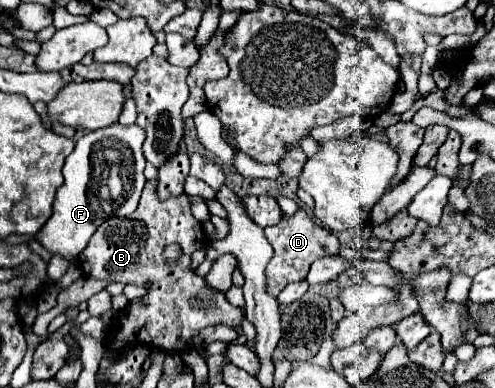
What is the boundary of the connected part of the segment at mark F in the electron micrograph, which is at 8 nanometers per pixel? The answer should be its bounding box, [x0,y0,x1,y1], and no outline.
[35,122,145,260]

